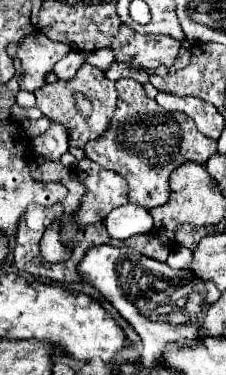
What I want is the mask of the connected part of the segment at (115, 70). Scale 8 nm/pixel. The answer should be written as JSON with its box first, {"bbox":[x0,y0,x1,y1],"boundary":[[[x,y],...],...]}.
{"bbox":[107,61,149,83],"boundary":[[[115,61],[115,63],[107,69],[107,79],[117,81],[117,79],[123,79],[123,77],[131,77],[131,79],[135,79],[135,81],[139,81],[139,83],[147,83],[147,81],[149,81],[147,71],[143,71],[143,69],[139,69],[139,67],[133,67],[133,65],[129,65],[129,63],[119,63],[119,61]]]}

